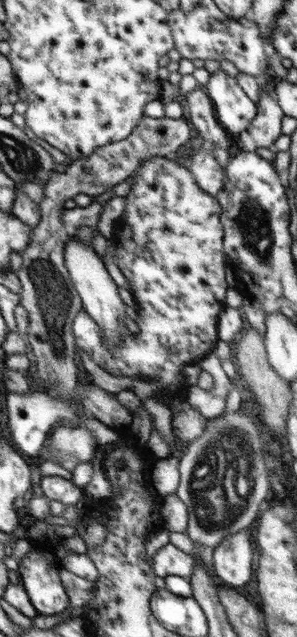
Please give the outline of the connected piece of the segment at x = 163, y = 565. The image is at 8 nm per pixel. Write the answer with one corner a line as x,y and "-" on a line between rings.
170,543
164,544
150,557
150,565
155,577
165,578
170,575
181,577
185,580
192,574
194,561
190,554
184,553

